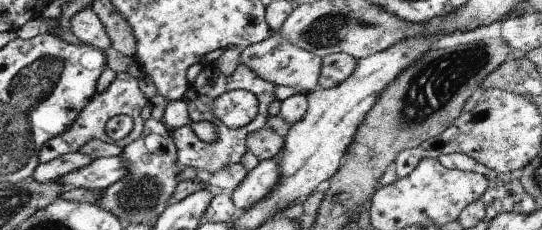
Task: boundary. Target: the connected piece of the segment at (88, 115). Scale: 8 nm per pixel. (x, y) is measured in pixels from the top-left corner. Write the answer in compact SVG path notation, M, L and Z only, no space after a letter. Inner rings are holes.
M127 71L115 73L115 78L113 78L111 84L109 84L101 94L93 94L93 96L91 96L91 100L83 106L83 110L77 114L77 118L73 120L71 126L67 127L67 130L50 138L43 144L43 146L41 146L41 150L39 150L38 154L38 162L46 163L62 154L74 153L79 150L79 148L84 147L86 143L93 140L107 143L113 142L115 146L122 149L124 146L127 146L127 144L131 144L133 140L137 140L139 134L142 133L144 122L141 120L139 112L141 111L141 108L145 106L146 102L147 100L139 90L135 78L131 78L131 76L127 74ZM116 114L127 114L127 116L132 119L133 126L131 132L125 137L112 141L111 138L107 137L103 126L105 126L105 122L107 122L109 118Z

